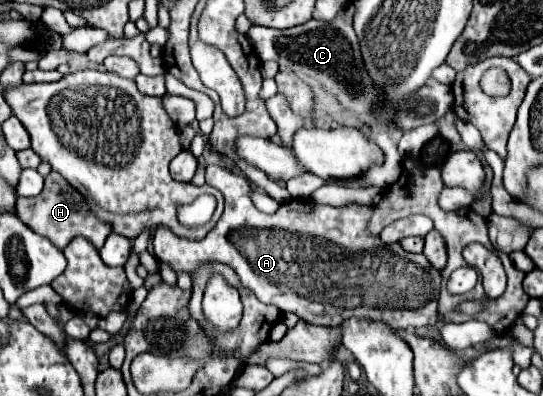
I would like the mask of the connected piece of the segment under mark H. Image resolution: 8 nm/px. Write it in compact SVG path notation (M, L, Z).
M50 171L50 175L44 179L44 189L42 189L40 195L36 195L36 197L18 197L16 215L32 231L36 231L38 235L48 237L58 249L64 249L78 235L86 237L96 249L100 249L104 245L106 237L112 231L112 227L108 223L98 221L90 213L84 197L56 171Z

